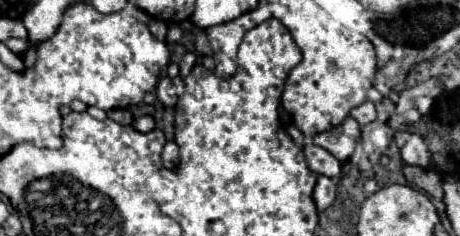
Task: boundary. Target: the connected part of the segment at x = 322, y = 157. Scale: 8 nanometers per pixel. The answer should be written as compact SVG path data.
M315 144L305 146L305 160L315 174L323 174L329 178L335 178L341 174L341 162L321 146L315 146Z

